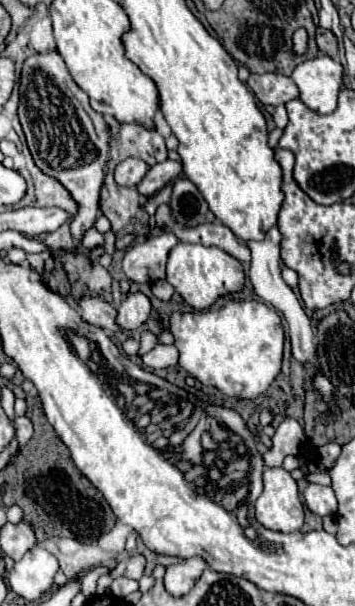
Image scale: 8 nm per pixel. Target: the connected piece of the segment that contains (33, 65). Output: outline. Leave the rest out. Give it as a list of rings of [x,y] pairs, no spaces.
[[[57,52],[27,58],[21,72],[19,120],[35,164],[45,174],[57,178],[77,200],[79,210],[71,220],[71,236],[73,240],[81,242],[81,236],[85,234],[85,230],[93,228],[97,218],[99,192],[103,186],[103,166],[107,162],[109,150],[97,148],[99,136],[83,106],[67,88],[67,74],[67,66]]]

